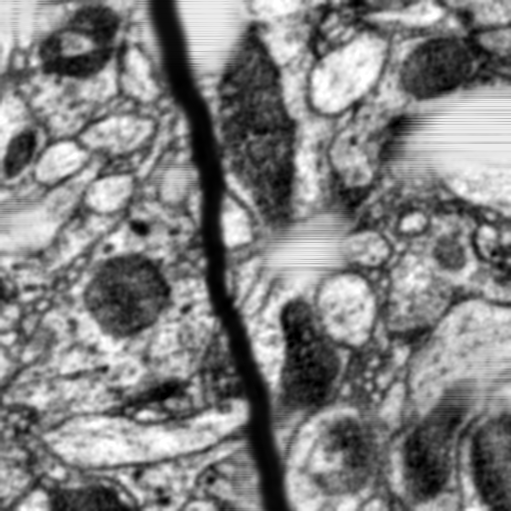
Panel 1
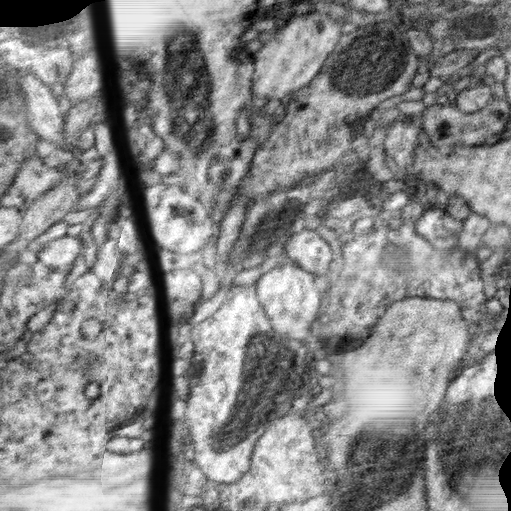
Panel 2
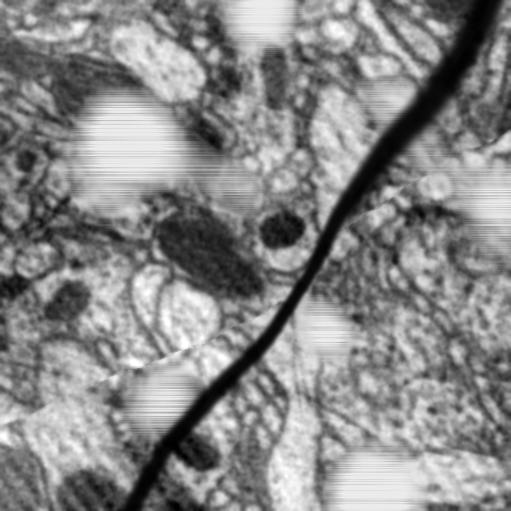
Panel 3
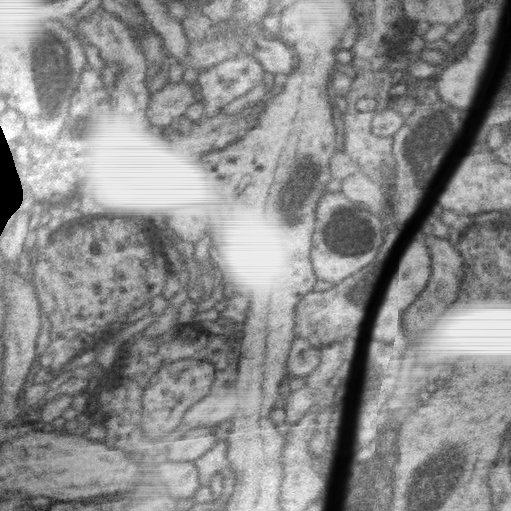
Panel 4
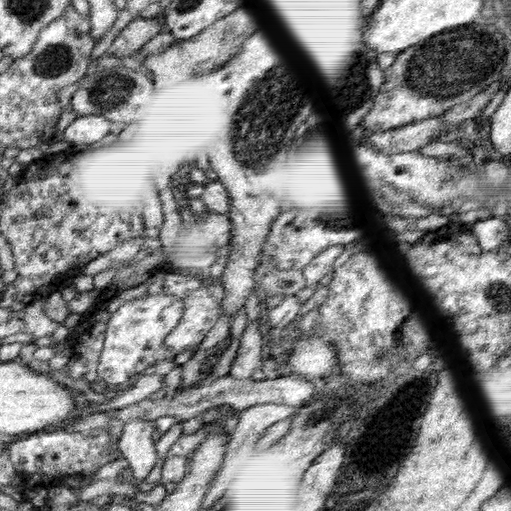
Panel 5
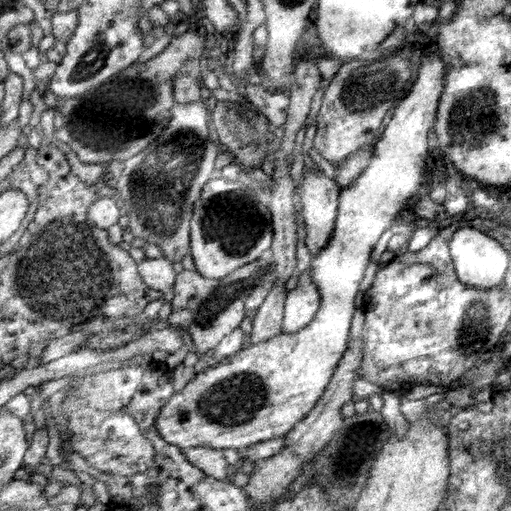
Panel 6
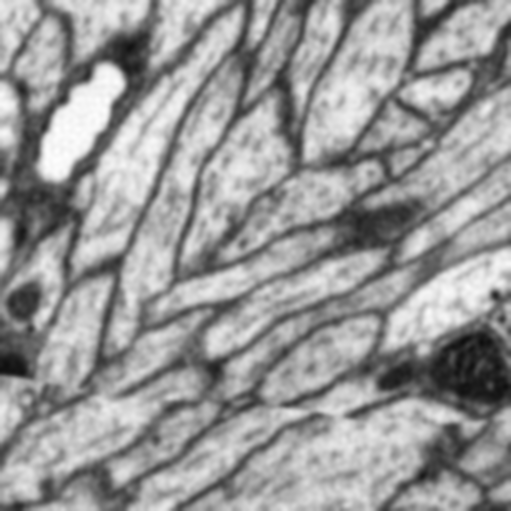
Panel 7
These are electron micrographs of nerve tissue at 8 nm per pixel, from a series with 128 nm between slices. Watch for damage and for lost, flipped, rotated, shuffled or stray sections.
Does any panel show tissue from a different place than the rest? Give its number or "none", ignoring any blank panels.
7

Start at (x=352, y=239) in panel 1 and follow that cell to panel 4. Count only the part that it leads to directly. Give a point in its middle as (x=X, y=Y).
(x=449, y=264)

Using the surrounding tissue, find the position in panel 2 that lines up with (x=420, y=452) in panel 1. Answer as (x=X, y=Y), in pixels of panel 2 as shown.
(x=380, y=444)

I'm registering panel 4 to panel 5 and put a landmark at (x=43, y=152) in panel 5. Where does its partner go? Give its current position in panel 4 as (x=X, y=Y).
(x=74, y=216)

